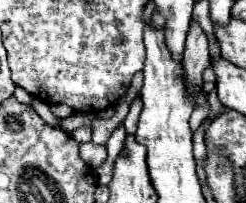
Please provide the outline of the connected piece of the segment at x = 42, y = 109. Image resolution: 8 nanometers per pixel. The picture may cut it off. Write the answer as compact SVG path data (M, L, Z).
M35 98L31 106L47 124L54 128L59 127L59 119L51 112L49 104Z

